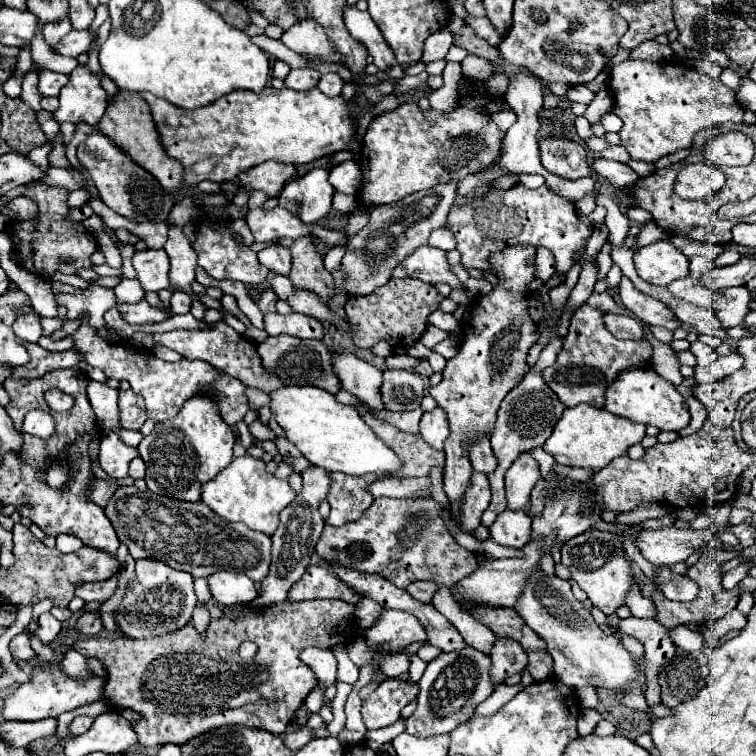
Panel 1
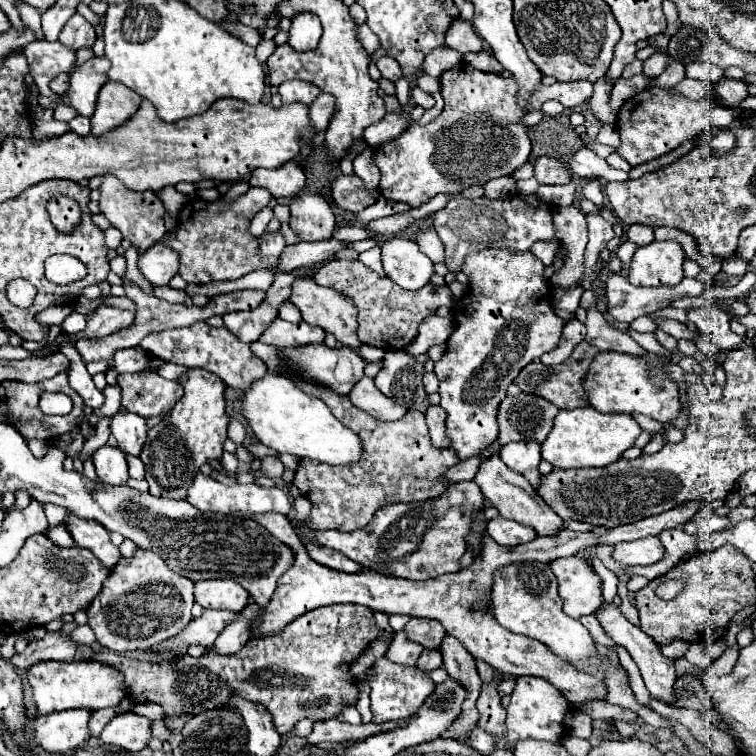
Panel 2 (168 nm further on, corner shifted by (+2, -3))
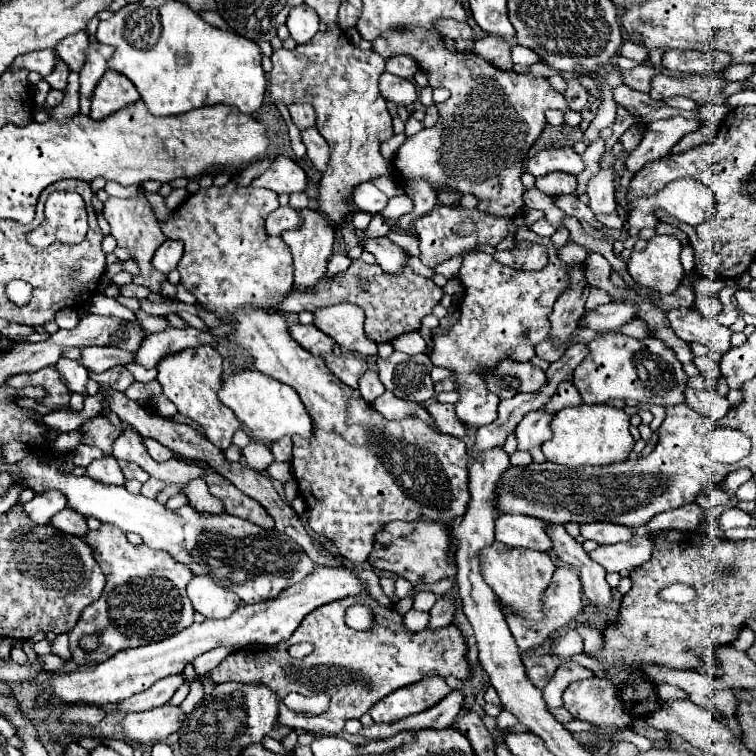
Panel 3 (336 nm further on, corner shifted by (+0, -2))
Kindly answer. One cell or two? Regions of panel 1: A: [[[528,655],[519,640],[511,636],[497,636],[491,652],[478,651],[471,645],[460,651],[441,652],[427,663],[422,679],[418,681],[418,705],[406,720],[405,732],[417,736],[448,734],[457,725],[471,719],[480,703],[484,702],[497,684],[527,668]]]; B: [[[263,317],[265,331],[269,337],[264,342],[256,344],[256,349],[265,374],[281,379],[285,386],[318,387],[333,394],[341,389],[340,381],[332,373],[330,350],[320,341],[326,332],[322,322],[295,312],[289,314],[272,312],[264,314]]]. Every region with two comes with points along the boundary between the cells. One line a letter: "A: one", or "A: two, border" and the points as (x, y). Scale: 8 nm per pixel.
A: two, border (489, 653), (491, 659), (490, 676), (496, 684)
B: two, border (269, 336), (288, 334), (300, 338), (315, 338), (319, 340)

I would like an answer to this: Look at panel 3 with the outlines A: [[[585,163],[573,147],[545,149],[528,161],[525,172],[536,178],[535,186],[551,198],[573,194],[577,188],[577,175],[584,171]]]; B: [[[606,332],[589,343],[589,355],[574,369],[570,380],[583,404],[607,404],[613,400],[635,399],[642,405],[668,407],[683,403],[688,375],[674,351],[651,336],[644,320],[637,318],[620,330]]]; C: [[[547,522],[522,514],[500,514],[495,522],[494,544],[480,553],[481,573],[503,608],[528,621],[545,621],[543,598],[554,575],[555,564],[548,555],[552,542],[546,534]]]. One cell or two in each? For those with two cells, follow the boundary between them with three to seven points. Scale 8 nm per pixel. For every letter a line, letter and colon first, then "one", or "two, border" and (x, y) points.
A: two, border (575, 176), (570, 172), (556, 170), (546, 172), (536, 178)
B: two, border (620, 332), (639, 339), (651, 336)
C: two, border (495, 540), (512, 547), (534, 548), (546, 552)

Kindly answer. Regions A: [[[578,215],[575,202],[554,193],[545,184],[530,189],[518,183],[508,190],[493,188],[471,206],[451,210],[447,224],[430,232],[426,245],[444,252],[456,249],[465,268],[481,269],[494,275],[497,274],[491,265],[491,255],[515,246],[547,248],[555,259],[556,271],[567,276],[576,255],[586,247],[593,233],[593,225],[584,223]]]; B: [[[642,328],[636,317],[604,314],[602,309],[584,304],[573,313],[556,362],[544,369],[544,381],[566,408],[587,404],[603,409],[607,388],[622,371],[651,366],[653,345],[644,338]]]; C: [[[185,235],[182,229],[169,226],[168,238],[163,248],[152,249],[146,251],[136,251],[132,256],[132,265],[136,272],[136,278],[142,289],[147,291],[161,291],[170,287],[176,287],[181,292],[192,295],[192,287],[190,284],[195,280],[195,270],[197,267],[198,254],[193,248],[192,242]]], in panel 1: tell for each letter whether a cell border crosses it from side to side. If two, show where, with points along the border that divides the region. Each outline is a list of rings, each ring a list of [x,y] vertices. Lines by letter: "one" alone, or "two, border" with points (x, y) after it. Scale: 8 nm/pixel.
A: two, border (447, 224), (454, 233), (456, 248)
B: two, border (605, 314), (602, 317), (603, 322), (617, 338), (643, 338)
C: two, border (162, 248), (169, 259), (168, 279), (171, 284)

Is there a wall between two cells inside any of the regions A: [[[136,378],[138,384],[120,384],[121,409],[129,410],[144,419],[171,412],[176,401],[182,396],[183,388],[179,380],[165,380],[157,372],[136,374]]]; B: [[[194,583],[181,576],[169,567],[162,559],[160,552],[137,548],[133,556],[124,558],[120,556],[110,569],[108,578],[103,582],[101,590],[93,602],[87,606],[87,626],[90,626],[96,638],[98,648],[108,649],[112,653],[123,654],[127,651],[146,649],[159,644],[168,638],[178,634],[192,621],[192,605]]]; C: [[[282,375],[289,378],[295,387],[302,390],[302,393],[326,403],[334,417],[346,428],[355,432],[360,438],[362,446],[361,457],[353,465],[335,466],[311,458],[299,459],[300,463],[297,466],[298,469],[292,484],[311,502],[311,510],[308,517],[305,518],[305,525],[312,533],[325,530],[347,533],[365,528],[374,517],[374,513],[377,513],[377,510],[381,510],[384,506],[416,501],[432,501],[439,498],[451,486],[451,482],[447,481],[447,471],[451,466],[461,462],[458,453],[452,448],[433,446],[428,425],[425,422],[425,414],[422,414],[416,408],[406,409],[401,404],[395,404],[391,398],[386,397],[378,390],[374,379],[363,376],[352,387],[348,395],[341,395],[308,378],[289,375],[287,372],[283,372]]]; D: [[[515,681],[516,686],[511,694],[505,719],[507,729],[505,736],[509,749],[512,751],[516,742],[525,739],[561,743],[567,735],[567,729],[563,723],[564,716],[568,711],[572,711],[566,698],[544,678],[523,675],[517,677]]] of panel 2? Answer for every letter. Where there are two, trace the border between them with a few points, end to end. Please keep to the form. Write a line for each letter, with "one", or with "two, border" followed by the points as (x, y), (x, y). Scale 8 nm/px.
A: one
B: one
C: two, border (347, 395), (355, 405), (383, 420), (391, 421), (398, 419), (407, 409)
D: one

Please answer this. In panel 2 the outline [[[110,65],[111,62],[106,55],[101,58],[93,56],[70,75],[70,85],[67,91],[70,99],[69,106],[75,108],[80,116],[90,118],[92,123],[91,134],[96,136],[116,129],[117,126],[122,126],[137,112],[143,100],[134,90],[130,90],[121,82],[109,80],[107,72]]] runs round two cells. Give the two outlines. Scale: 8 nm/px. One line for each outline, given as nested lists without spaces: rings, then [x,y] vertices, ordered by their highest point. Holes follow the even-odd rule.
[[[106,55],[101,58],[93,56],[70,75],[67,91],[69,106],[75,108],[80,116],[91,118],[94,115],[98,93],[102,85],[109,82],[107,72],[110,65],[111,62]]]
[[[109,80],[98,93],[94,115],[90,118],[91,134],[100,136],[122,126],[137,112],[142,100],[140,95],[126,85]]]

